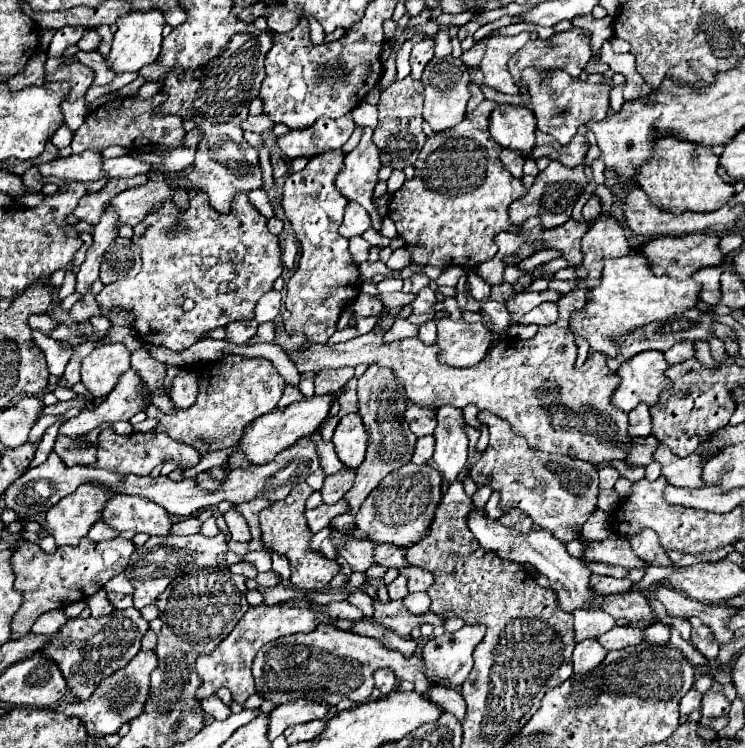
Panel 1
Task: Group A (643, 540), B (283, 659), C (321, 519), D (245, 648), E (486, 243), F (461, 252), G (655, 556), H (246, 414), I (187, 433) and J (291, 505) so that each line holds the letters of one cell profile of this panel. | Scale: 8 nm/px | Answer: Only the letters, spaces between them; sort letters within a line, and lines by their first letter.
A G
B
C
D
E F
H I
J

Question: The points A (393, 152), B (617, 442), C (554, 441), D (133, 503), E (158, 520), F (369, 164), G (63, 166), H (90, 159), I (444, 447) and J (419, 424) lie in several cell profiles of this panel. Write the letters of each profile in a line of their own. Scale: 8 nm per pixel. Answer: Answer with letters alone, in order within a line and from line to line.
A
B C
D E
F
G H
I
J

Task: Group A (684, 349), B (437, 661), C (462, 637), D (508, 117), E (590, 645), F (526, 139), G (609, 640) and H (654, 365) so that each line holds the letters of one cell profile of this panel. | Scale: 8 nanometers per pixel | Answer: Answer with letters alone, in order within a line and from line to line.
A
B C
D F
E
G
H

